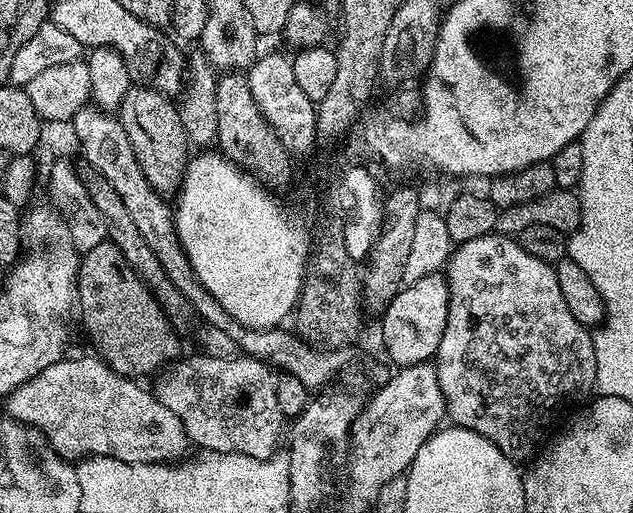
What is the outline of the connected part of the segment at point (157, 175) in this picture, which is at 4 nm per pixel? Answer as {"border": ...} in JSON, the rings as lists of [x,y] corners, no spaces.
{"border":[[[135,83],[120,103],[117,116],[125,127],[125,135],[129,135],[129,143],[133,143],[133,155],[137,155],[141,171],[145,171],[145,179],[161,194],[178,194],[189,160],[189,142],[178,104],[166,93]]]}

